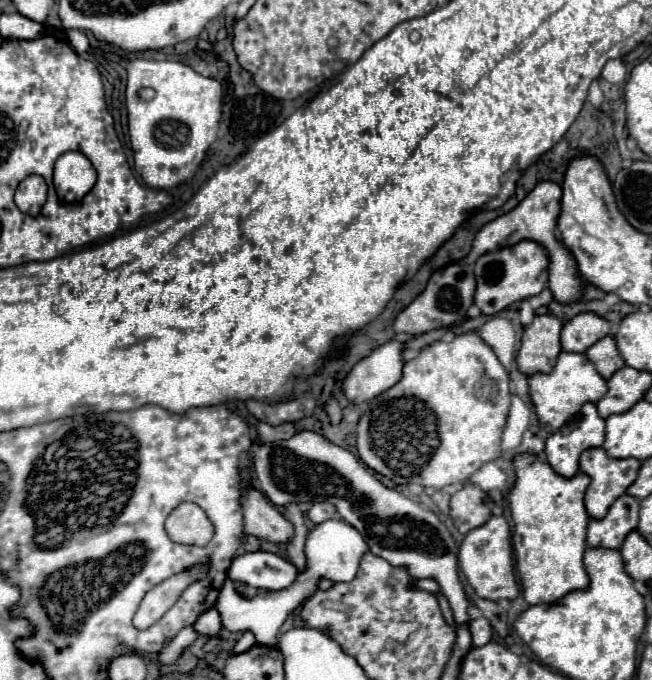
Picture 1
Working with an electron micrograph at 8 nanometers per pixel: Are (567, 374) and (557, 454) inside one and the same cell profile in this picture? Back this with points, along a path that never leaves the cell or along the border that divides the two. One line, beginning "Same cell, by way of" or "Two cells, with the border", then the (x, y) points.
Two cells, with the border (549, 434), (556, 432), (557, 428), (563, 428), (565, 424), (579, 417), (581, 408), (586, 403), (596, 404)

